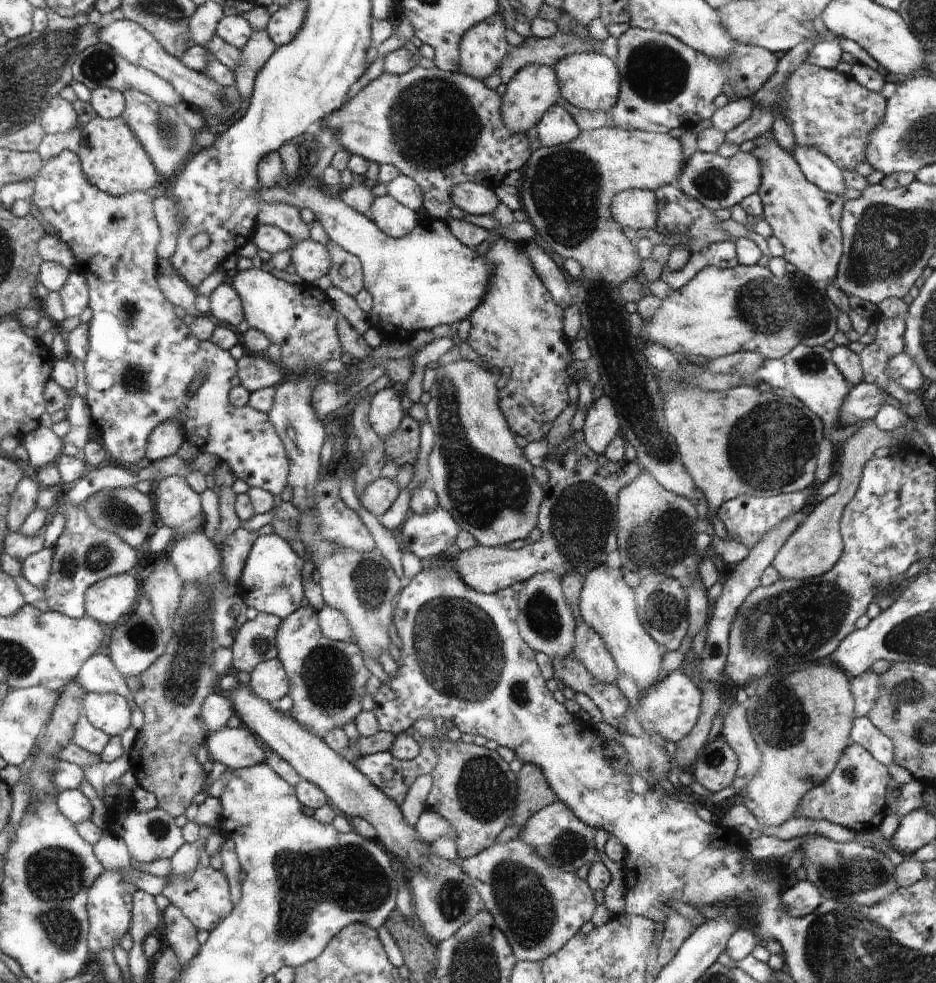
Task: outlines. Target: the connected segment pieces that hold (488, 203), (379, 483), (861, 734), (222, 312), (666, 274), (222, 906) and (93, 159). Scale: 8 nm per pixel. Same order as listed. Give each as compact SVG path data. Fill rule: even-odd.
M476 182L457 184L451 192L451 200L467 214L492 214L499 206L499 197L487 185Z
M380 477L371 483L359 496L362 506L374 514L377 519L382 516L399 494L397 482Z
M856 717L855 727L851 728L851 741L859 744L862 748L871 752L877 761L890 766L893 763L893 742L885 734L882 734L872 723L868 717Z
M222 283L217 286L209 299L209 314L213 314L220 322L238 326L244 320L245 312L242 312L242 300L232 284Z
M734 241L714 243L698 252L691 253L689 261L680 270L672 270L668 265L664 266L659 279L675 291L690 283L703 268L715 266L731 269L736 267L738 264L736 255Z
M198 863L191 874L170 875L161 893L184 913L197 931L214 930L232 912L233 900L230 900L231 892L228 892L228 882L224 878L224 872L212 868L212 865L204 866Z
M122 117L103 119L91 118L81 128L78 154L87 179L96 188L114 196L127 195L134 191L146 193L158 180L156 168L145 148Z

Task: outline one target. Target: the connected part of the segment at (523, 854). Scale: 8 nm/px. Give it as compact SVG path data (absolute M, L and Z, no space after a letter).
M522 839L505 844L494 843L478 855L464 859L462 867L482 897L484 909L491 913L496 926L504 933L517 961L542 962L558 952L582 928L584 922L590 921L596 908L592 888L587 882L580 880L575 871L548 866L547 861Z

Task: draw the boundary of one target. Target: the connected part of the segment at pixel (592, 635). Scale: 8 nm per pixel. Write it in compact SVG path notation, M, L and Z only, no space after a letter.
M582 618L575 622L575 643L572 654L599 681L616 683L617 678L620 676L605 642Z

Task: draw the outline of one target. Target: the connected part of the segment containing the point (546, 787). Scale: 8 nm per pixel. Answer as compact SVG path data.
M524 763L518 776L519 804L515 810L514 820L510 824L521 828L532 815L554 803L558 798L551 785L547 783L540 767Z

